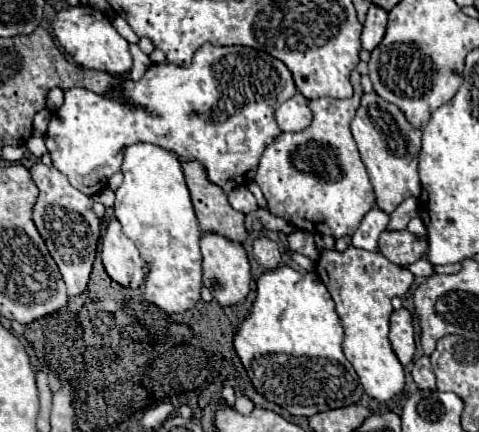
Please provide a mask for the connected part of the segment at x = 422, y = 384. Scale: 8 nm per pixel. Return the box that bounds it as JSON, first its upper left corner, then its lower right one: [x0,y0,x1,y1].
[412,355,436,389]

